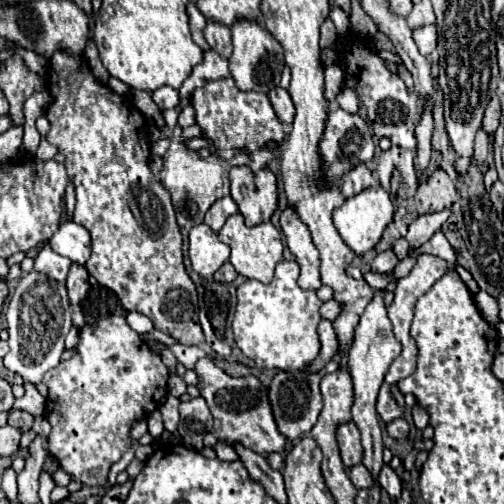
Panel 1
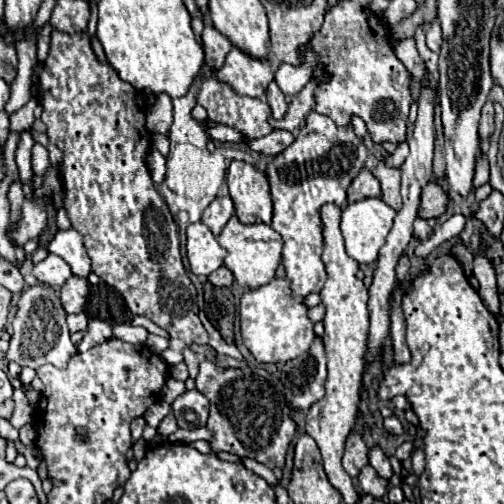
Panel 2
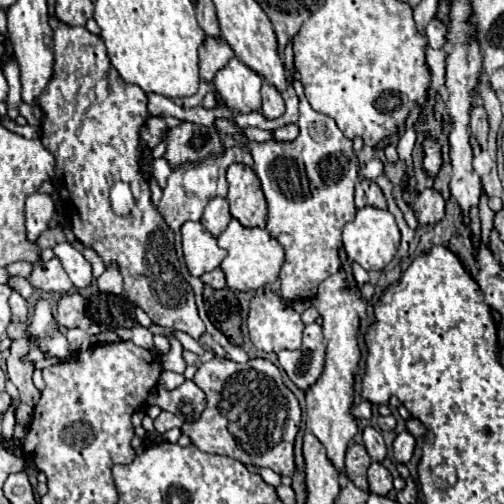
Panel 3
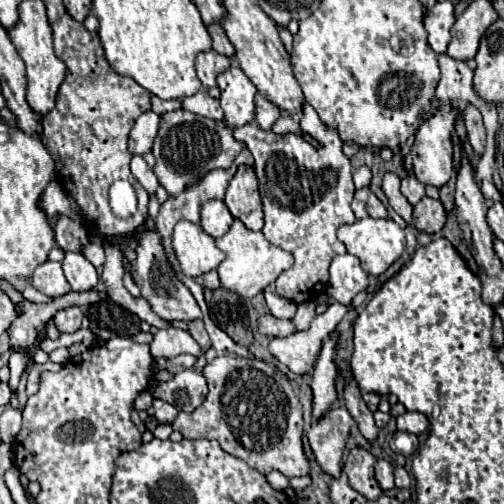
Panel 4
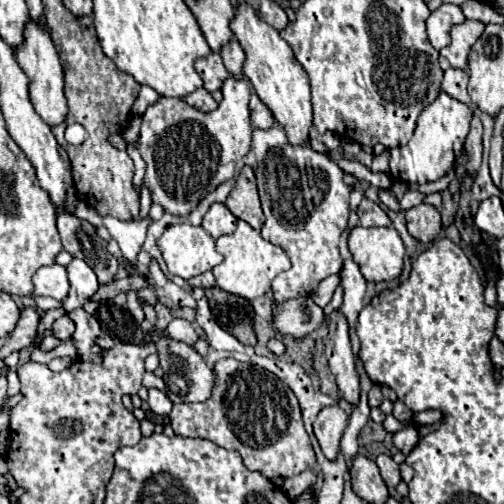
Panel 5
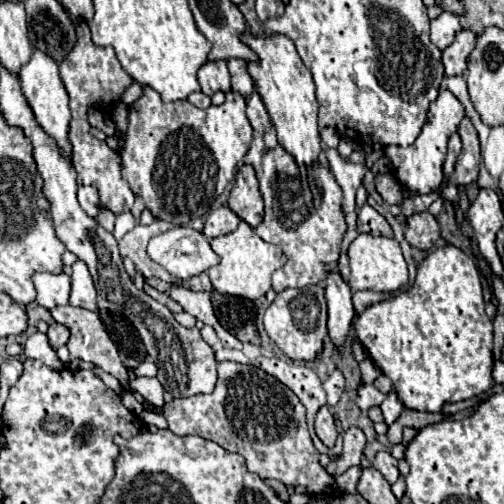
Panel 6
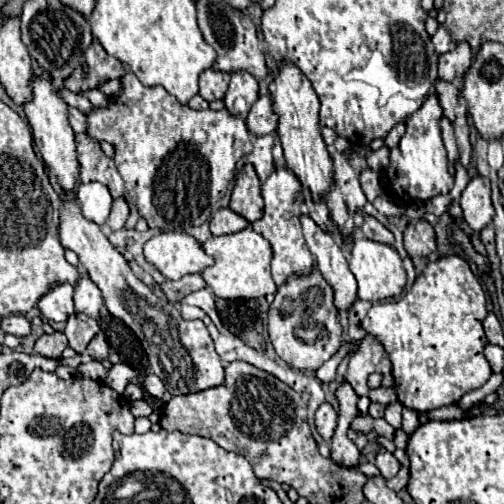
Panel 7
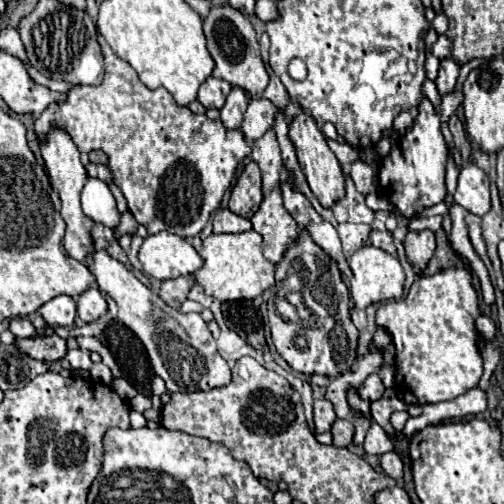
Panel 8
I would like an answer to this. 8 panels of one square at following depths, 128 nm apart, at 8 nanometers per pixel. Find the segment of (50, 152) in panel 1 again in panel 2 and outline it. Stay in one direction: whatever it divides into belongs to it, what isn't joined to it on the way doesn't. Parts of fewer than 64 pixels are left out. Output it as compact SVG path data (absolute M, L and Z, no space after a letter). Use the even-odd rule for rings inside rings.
M34 144L32 146L32 170L34 174L44 174L50 168L50 160L48 160L48 150L42 144Z

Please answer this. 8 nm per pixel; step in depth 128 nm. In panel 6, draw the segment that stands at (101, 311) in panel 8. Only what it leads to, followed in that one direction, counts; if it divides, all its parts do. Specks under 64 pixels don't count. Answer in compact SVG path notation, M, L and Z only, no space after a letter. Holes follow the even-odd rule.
M80 260L72 266L70 304L86 308L86 310L96 310L96 288L94 288L92 276L88 272L88 266Z

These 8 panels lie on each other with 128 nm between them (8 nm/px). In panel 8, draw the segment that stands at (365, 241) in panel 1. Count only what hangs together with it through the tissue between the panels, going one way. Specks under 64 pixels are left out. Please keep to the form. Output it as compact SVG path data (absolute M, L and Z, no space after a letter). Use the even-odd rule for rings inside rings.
M362 246L360 250L356 250L350 260L350 270L352 270L352 282L350 282L350 294L352 300L356 304L356 308L366 308L370 304L382 302L382 300L398 300L402 298L404 292L404 270L400 266L400 260L396 256L390 256L388 252L374 248L374 246Z

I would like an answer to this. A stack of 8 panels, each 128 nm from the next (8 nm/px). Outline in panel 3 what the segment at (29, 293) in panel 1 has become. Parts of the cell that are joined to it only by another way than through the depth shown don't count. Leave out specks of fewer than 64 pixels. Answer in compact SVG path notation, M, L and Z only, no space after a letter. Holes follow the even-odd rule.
M40 298L36 302L36 310L34 310L34 318L30 328L30 340L32 344L42 346L48 356L58 356L62 360L66 360L70 356L70 348L68 348L68 340L64 338L64 334L58 332L58 324L52 318L52 310L50 310L50 302Z

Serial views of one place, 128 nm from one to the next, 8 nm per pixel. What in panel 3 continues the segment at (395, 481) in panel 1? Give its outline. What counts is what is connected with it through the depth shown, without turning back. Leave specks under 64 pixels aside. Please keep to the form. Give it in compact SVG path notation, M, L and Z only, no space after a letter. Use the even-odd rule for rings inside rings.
M372 426L364 428L364 446L366 446L368 454L372 456L372 460L382 462L386 458L386 444L384 444L382 434L376 428L372 428Z

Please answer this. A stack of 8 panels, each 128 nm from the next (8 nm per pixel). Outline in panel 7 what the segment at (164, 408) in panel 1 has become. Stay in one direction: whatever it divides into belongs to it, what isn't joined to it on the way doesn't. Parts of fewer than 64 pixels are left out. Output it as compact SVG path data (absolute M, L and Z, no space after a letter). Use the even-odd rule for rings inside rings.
M84 362L76 368L82 376L86 378L92 378L92 380L104 380L106 378L106 368L100 364L100 362ZM152 372L144 378L144 388L146 388L154 398L162 398L162 394L164 394L164 384L162 384L162 380L160 380L156 374L152 374Z

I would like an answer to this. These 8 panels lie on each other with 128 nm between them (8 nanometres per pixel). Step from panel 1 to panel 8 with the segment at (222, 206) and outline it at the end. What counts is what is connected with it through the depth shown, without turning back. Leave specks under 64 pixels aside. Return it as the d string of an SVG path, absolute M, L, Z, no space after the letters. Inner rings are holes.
M228 208L216 212L216 216L214 216L214 232L216 234L220 234L220 232L246 232L246 230L252 230L252 224L248 218L242 218L242 216L230 212Z

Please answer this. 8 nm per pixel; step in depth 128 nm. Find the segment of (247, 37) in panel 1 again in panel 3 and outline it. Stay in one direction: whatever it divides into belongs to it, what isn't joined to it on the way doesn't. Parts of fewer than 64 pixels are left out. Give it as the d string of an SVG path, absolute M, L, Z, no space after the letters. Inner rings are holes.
M232 58L220 72L216 72L214 82L222 104L230 112L248 114L260 110L260 86L264 80L238 58Z

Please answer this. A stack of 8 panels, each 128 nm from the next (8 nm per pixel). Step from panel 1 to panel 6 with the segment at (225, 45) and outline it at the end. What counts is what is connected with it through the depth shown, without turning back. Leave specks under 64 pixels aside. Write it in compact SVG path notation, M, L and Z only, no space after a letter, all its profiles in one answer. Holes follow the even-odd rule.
M206 62L198 70L198 82L206 96L216 94L218 90L230 92L230 72L226 62Z

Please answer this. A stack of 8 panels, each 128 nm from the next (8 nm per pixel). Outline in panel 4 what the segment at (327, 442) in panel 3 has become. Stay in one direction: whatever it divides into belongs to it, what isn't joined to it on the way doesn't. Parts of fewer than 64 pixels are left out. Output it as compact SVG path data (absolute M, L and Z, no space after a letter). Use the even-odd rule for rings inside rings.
M332 332L328 340L324 340L324 346L320 350L320 356L314 364L314 374L312 374L312 392L314 392L314 418L320 420L328 406L336 400L336 364L334 364L334 346L336 346L338 334Z

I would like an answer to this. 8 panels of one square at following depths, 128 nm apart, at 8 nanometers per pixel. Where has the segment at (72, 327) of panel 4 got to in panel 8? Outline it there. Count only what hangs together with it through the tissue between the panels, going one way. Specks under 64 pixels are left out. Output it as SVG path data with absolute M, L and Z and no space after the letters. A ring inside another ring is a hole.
M34 336L34 338L26 338L26 340L16 340L14 346L28 354L34 360L44 360L44 362L54 362L66 356L66 340L62 340L60 336Z

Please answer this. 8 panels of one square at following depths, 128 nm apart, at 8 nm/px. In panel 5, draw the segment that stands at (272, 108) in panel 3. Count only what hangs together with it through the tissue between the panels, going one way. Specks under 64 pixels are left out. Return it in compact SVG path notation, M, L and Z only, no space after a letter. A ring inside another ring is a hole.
M252 92L250 96L250 120L252 120L252 126L260 130L268 130L274 124L274 116L266 108L266 104L258 98L256 92Z

